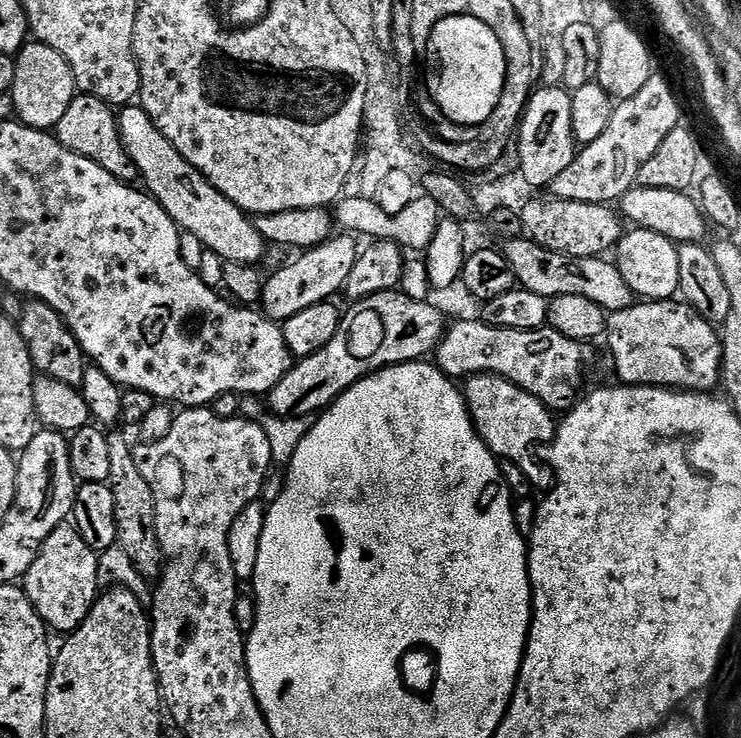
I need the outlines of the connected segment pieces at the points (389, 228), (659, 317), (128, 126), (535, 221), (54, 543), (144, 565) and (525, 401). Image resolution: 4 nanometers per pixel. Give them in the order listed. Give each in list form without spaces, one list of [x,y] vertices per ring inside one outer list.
[[[361,194],[345,195],[336,201],[334,205],[334,220],[340,224],[345,233],[355,234],[363,238],[368,236],[372,240],[392,240],[401,248],[412,254],[423,254],[428,251],[430,238],[434,238],[434,230],[438,230],[442,213],[438,202],[426,194],[420,194],[417,200],[412,200],[397,216],[391,216],[382,205],[379,199],[372,199]]]
[[[653,300],[633,302],[626,310],[611,313],[606,320],[606,341],[612,351],[612,364],[621,385],[649,384],[651,388],[671,388],[682,392],[711,393],[721,383],[724,346],[722,336],[713,325],[703,320],[683,302]]]
[[[128,106],[119,113],[120,137],[124,143],[124,149],[128,152],[128,158],[132,161],[135,171],[144,175],[147,191],[170,214],[170,218],[176,223],[177,228],[194,234],[203,243],[205,249],[213,251],[225,262],[259,265],[259,260],[264,256],[266,242],[262,234],[258,234],[253,217],[244,212],[230,198],[225,196],[208,181],[184,155],[173,146],[156,128],[154,121],[150,119],[143,107]]]
[[[547,199],[532,200],[525,208],[519,209],[524,227],[523,235],[538,246],[571,256],[603,257],[615,249],[626,231],[622,217],[615,207],[590,202]]]
[[[65,522],[52,531],[42,546],[34,566],[22,578],[22,587],[36,612],[49,629],[71,634],[90,614],[98,595],[92,584],[98,581],[98,553],[83,541],[82,534],[72,522]]]
[[[111,429],[109,431],[111,433],[108,432],[105,435],[108,458],[110,458],[107,484],[114,498],[116,544],[129,555],[135,568],[143,574],[145,579],[156,580],[163,572],[164,559],[156,530],[156,503],[153,491],[146,482],[146,478],[142,477],[137,463],[134,462],[131,442],[129,443],[125,434],[118,429]]]
[[[481,372],[463,381],[462,391],[466,411],[472,417],[476,433],[483,438],[485,446],[501,461],[509,460],[520,467],[520,472],[536,488],[547,490],[554,483],[552,465],[546,459],[546,452],[540,447],[551,445],[556,434],[557,421],[546,405],[540,403],[534,394],[526,394],[514,382],[489,372]]]

